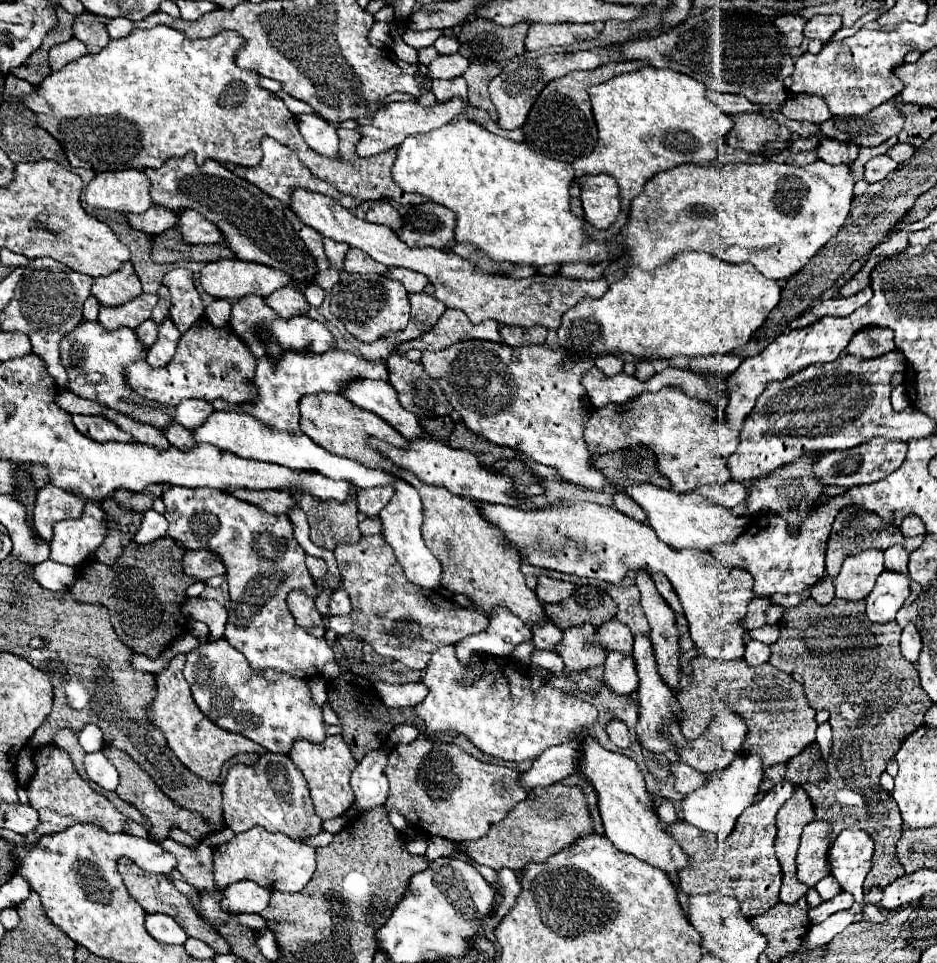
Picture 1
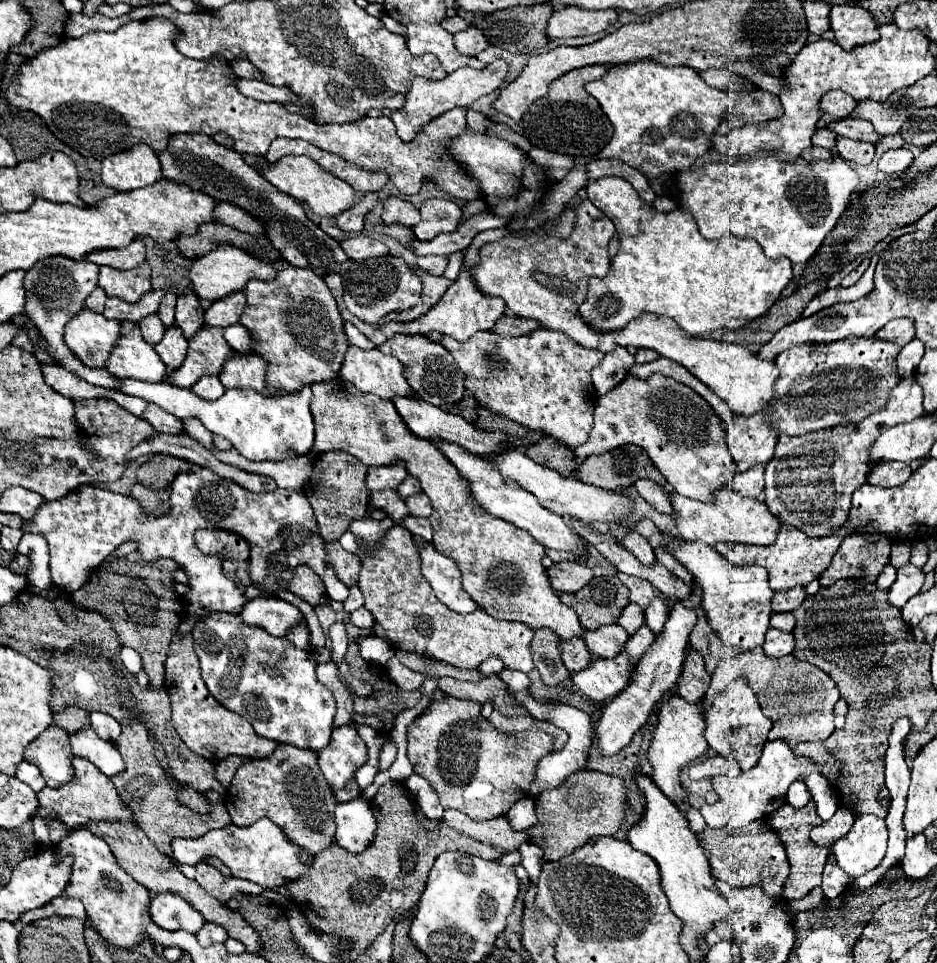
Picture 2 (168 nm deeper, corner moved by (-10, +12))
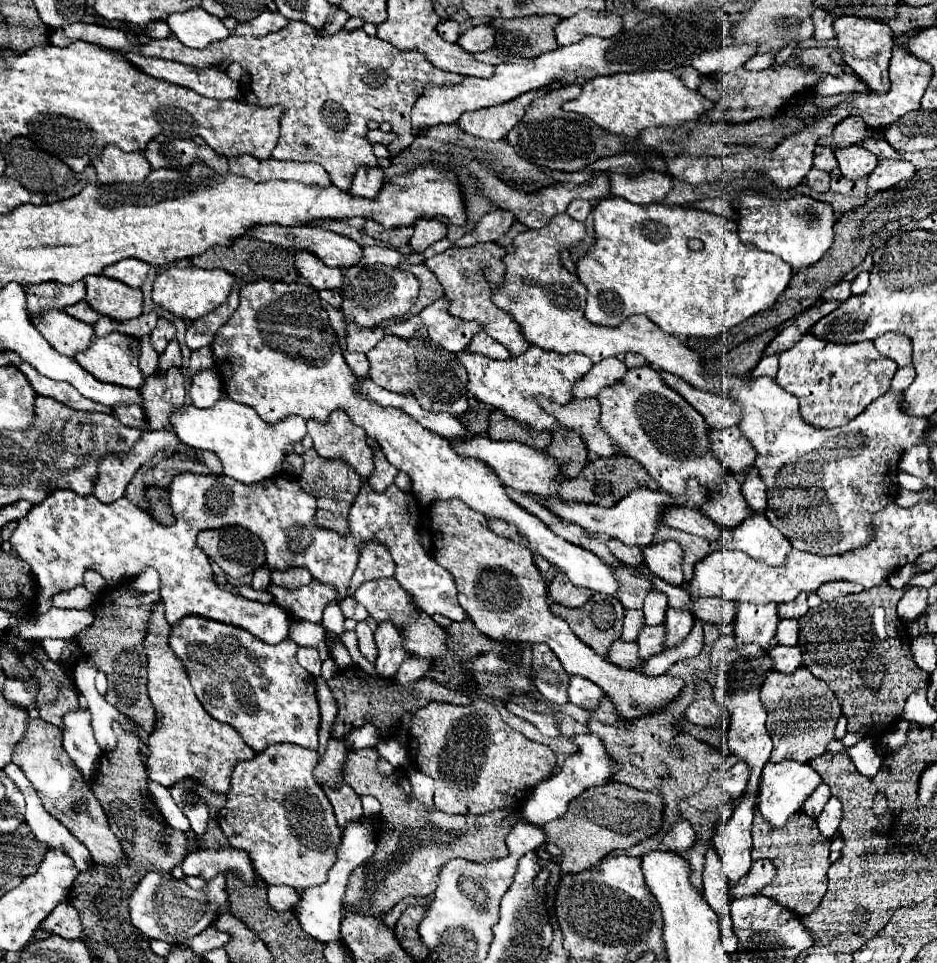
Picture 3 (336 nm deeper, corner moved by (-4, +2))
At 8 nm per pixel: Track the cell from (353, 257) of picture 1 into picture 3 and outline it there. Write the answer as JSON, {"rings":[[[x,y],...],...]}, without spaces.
{"rings":[[[254,225],[252,229],[246,231],[248,237],[256,239],[256,241],[266,241],[266,243],[272,243],[272,245],[280,245],[284,249],[308,249],[312,253],[318,253],[318,257],[330,265],[330,267],[352,267],[352,265],[358,265],[358,261],[362,259],[362,247],[348,239],[348,237],[342,237],[338,233],[332,233],[332,231],[326,231],[326,229],[320,229],[320,227],[306,227],[306,225],[300,225],[300,227],[284,227],[284,225]]]}

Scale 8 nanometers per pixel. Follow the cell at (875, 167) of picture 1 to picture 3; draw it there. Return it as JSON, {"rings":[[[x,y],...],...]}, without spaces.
{"rings":[[[904,159],[894,161],[880,161],[876,169],[870,173],[868,185],[872,191],[882,191],[898,185],[902,179],[910,179],[914,175],[914,165]]]}

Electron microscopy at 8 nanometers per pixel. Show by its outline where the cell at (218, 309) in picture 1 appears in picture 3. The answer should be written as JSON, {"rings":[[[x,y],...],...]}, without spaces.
{"rings":[[[236,281],[234,289],[232,289],[230,297],[224,301],[224,305],[216,307],[212,313],[208,313],[208,315],[202,317],[202,319],[196,319],[196,321],[188,327],[188,331],[186,331],[186,345],[188,345],[192,351],[194,351],[194,349],[200,349],[200,347],[212,345],[216,331],[218,331],[222,325],[226,325],[226,321],[230,319],[230,315],[236,311],[236,307],[238,307],[238,287],[240,287],[238,283],[240,283],[240,281]]]}

